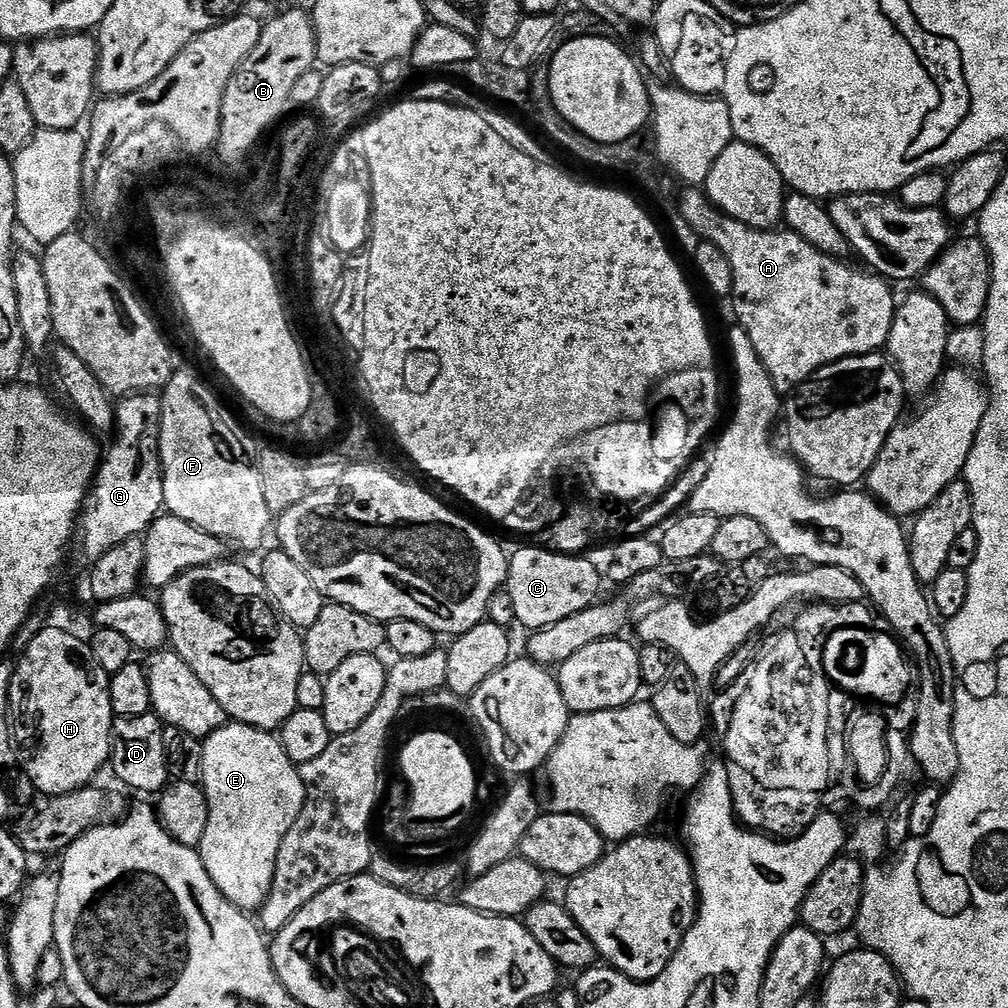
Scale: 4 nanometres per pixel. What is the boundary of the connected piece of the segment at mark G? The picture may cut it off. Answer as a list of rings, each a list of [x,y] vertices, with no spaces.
[[[156,394],[125,396],[116,404],[112,445],[103,453],[96,481],[78,521],[80,552],[94,562],[118,542],[143,537],[157,516],[165,511],[164,474],[160,471],[160,423],[162,400]]]

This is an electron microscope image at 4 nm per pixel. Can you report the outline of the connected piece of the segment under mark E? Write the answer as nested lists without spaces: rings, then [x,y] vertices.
[[[228,722],[202,743],[202,787],[208,799],[208,821],[198,849],[200,857],[214,886],[218,886],[220,893],[232,905],[258,910],[264,905],[272,885],[282,838],[286,838],[290,826],[294,826],[298,814],[302,814],[304,783],[300,769],[292,763],[279,739],[261,728]]]

